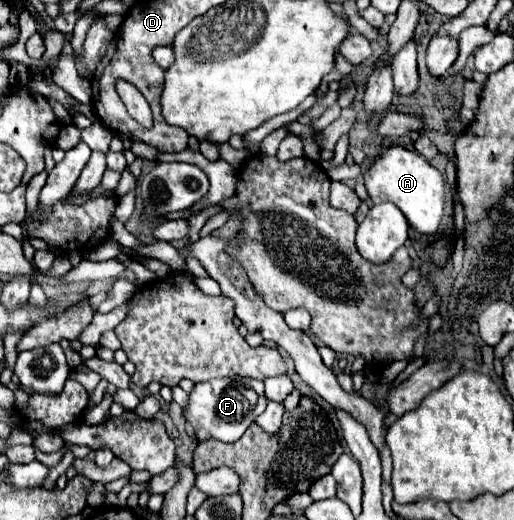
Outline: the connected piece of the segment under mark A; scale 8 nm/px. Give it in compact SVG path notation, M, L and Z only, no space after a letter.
M391 146L381 158L373 162L373 166L365 172L365 188L373 200L379 202L393 202L415 226L421 234L435 234L439 232L443 212L445 212L445 182L443 174L431 166L423 156L403 146Z

